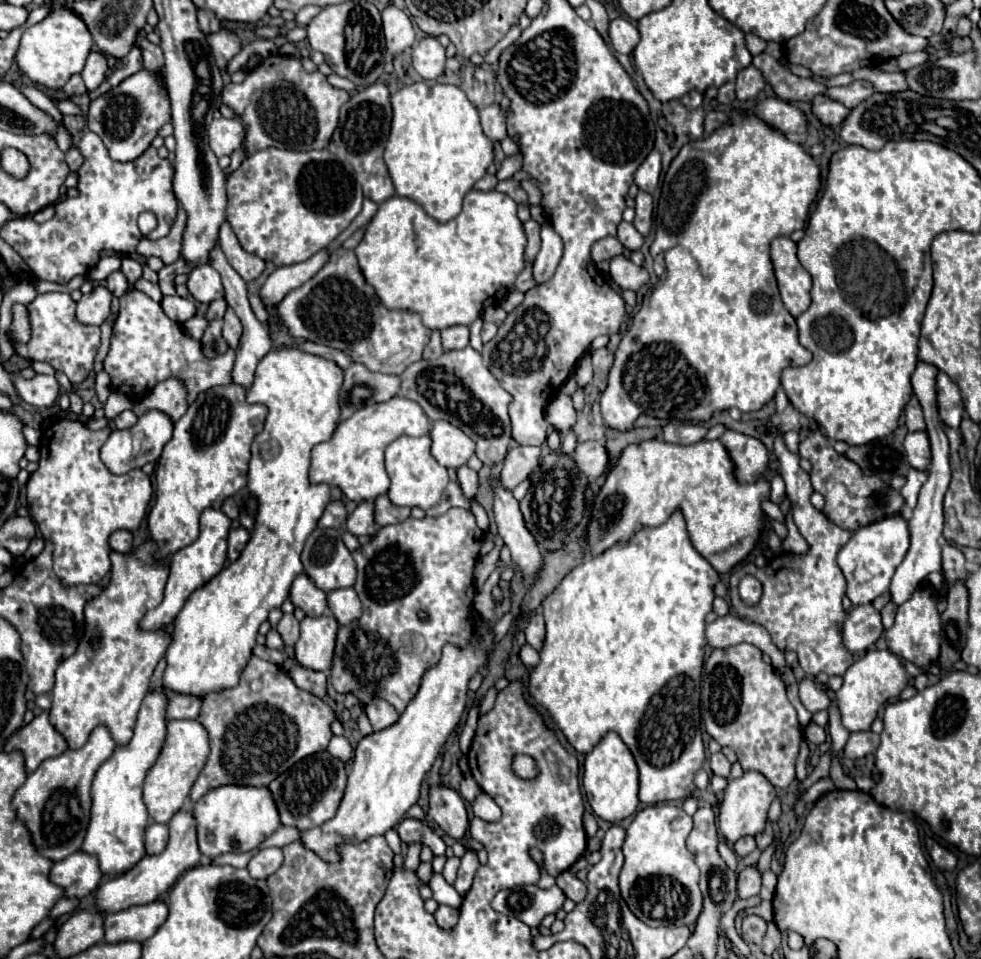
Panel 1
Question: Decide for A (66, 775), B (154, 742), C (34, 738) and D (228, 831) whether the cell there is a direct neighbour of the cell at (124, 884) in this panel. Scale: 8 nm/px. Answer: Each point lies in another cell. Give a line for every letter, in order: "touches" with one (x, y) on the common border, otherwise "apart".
A: apart
B: touches (125, 871)
C: apart
D: touches (196, 831)

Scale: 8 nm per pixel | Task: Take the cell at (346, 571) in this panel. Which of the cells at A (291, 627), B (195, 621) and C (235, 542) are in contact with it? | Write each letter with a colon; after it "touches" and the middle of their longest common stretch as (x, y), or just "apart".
A: apart
B: touches (303, 547)
C: apart

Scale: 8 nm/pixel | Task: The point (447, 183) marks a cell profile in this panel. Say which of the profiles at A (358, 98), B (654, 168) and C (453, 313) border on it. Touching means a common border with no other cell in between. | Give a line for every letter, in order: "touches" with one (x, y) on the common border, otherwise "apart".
A: touches (385, 145)
B: apart
C: touches (430, 215)

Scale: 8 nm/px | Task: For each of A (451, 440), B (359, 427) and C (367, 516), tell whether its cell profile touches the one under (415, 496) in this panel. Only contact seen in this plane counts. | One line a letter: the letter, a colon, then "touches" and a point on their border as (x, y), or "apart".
A: touches (434, 456)
B: touches (386, 448)
C: apart

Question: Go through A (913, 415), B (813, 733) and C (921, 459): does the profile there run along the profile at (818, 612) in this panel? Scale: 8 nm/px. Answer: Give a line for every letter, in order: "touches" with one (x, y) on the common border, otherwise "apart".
A: apart
B: apart
C: apart

